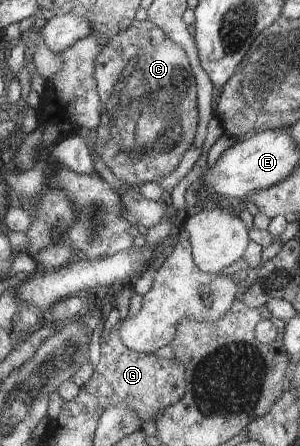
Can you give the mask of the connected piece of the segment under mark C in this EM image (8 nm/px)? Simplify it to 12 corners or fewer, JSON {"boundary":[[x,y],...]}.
{"boundary":[[137,20],[96,57],[96,152],[139,188],[177,169],[190,59]]}

